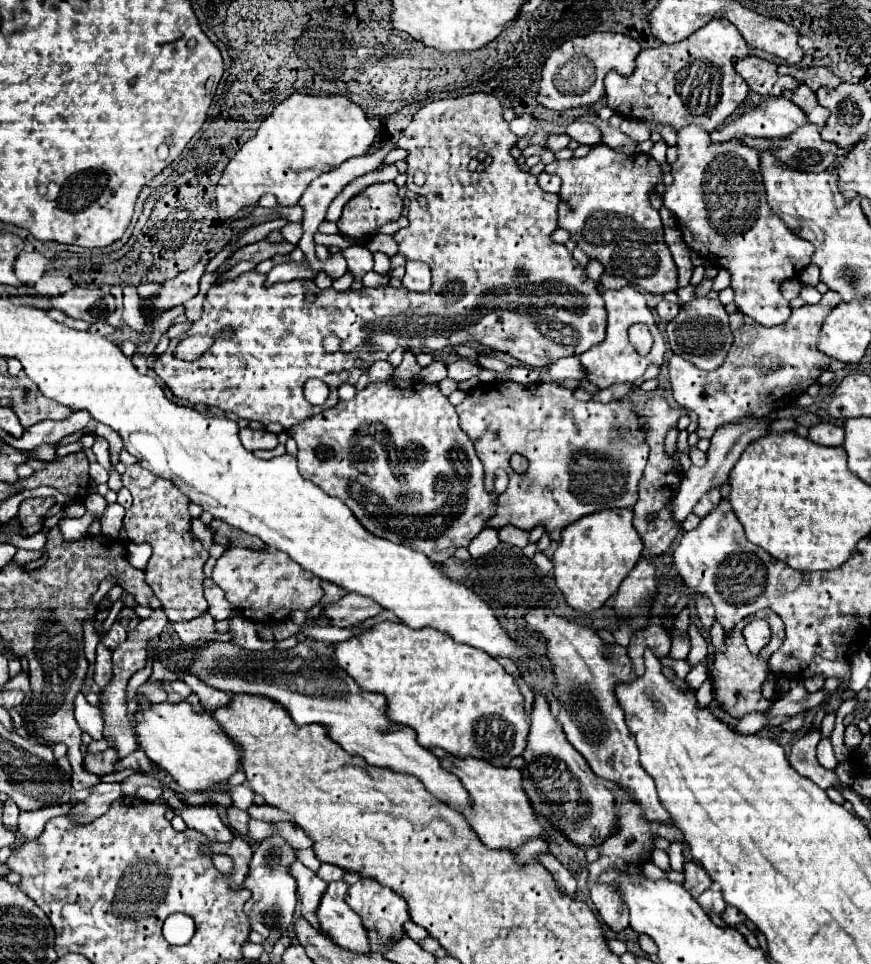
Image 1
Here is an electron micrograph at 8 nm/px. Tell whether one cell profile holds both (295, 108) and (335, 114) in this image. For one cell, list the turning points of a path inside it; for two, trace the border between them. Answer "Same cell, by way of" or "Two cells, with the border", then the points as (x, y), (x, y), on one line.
Same cell, by way of (315, 113)

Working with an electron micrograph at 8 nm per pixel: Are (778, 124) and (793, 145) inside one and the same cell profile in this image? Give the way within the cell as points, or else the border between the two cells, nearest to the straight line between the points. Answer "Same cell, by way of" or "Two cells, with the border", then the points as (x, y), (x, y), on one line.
Two cells, with the border (741, 137), (787, 138), (790, 134), (797, 131), (798, 128), (810, 122)

